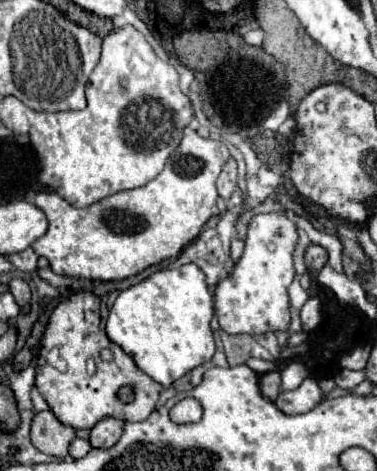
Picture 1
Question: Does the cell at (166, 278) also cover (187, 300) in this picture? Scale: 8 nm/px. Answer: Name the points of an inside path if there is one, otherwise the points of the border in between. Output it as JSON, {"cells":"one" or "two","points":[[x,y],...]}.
{"cells":"one","points":[[171,294]]}

